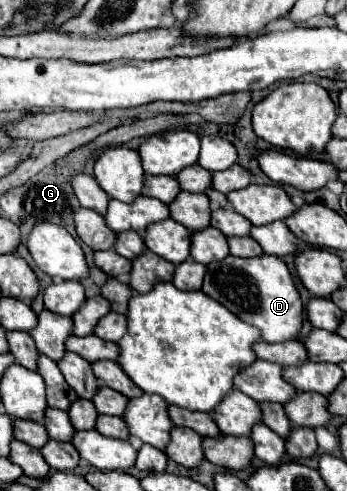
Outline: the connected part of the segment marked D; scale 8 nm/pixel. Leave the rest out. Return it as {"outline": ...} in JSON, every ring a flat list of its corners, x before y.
{"outline":[[229,255,221,261,213,261,207,265,201,291,225,305,241,321,257,327,269,343,295,341,301,333,305,307,287,263,275,255,261,255,253,259]]}

